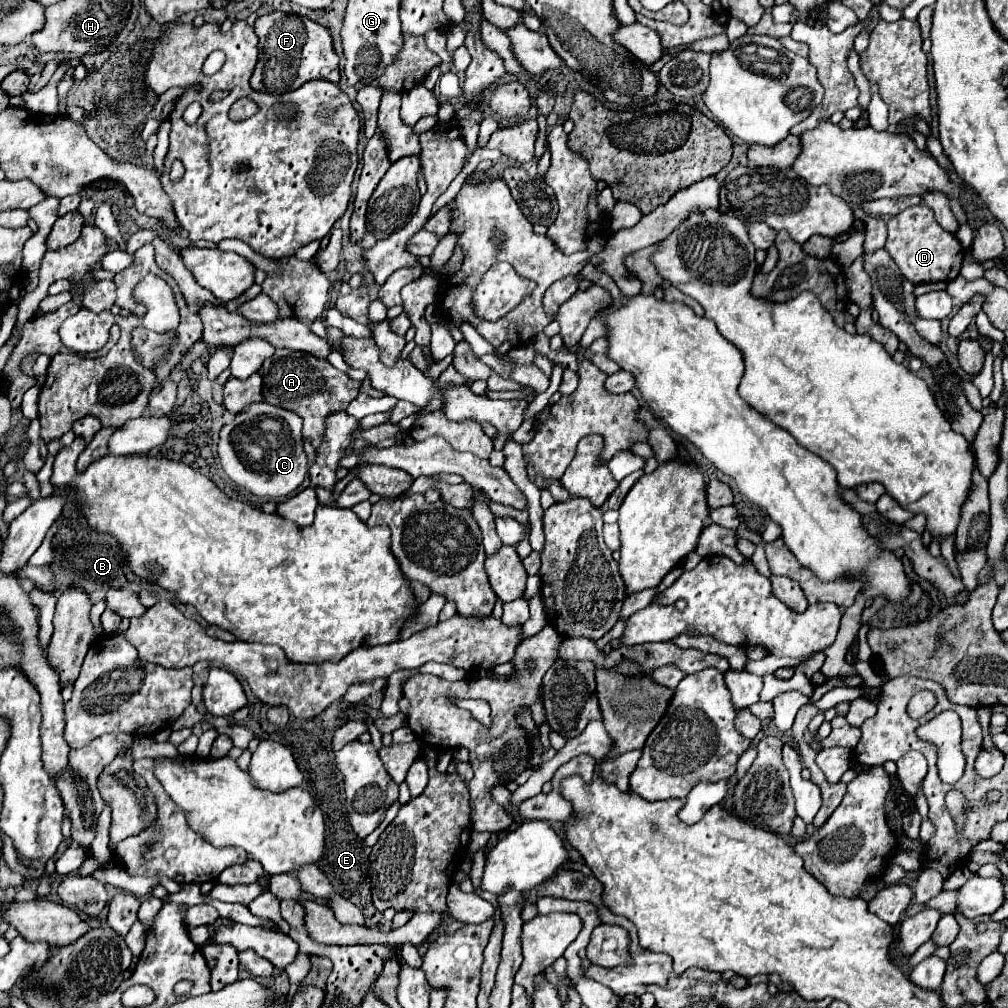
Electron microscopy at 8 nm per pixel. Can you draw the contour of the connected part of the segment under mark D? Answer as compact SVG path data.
M925 204L919 206L911 206L907 210L903 210L901 214L889 218L887 222L887 244L885 250L891 254L891 258L897 262L897 266L901 268L901 274L913 282L913 284L921 284L921 282L951 282L953 278L959 276L961 270L961 262L963 262L963 246L957 240L955 234L943 230L935 218L933 218L933 210L927 208Z

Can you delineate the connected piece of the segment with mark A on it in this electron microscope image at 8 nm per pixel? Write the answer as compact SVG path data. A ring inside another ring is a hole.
M279 348L275 350L273 358L275 362L263 362L261 366L265 402L297 412L303 418L303 436L313 444L313 448L319 448L323 444L325 418L345 410L349 402L359 394L361 382L351 380L345 372L331 368L327 360L319 360L313 354Z

